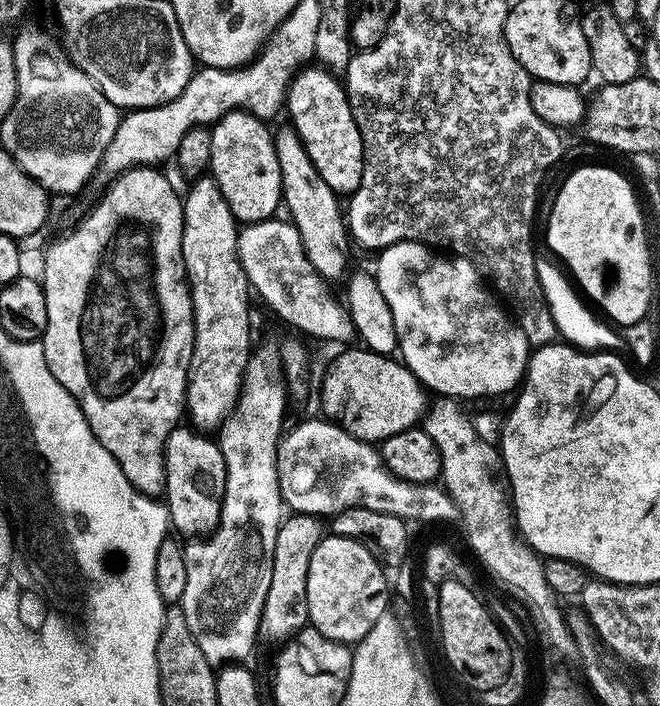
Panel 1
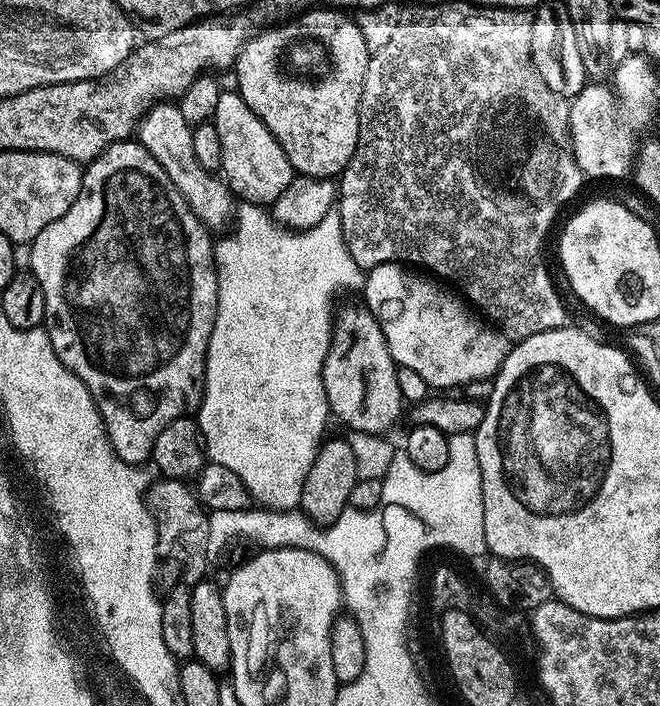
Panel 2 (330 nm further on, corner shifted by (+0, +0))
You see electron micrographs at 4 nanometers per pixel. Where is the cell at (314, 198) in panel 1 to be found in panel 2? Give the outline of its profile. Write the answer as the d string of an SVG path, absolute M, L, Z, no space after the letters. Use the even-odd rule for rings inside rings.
M363 303L348 304L337 311L332 326L332 341L324 359L324 389L328 406L333 417L336 416L353 432L369 432L371 435L388 434L400 416L400 407L406 401L398 388L397 363L392 359L382 326L374 318L372 311Z

